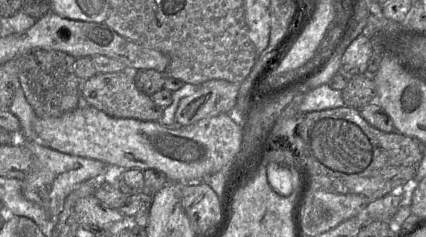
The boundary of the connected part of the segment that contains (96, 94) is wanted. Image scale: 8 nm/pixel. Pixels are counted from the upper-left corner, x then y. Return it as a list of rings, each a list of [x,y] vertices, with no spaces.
[[[97,73],[81,83],[82,106],[90,106],[114,118],[132,118],[142,121],[160,121],[163,109],[136,86],[133,73]]]

